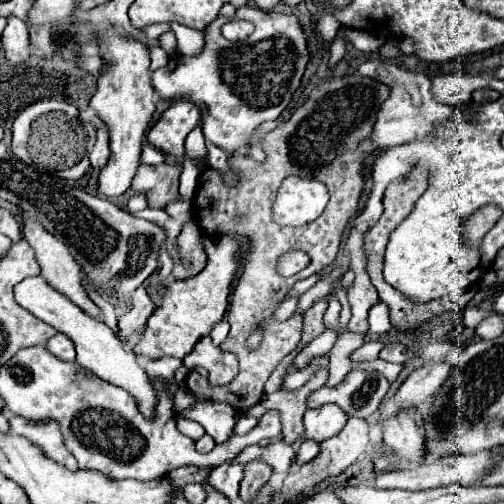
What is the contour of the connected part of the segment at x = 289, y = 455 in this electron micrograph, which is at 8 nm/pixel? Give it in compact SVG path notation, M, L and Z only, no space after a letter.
M277 441L277 443L271 443L269 447L259 447L259 445L251 445L245 449L245 459L265 459L275 473L289 473L291 465L295 463L295 447L293 445L287 445L283 441Z

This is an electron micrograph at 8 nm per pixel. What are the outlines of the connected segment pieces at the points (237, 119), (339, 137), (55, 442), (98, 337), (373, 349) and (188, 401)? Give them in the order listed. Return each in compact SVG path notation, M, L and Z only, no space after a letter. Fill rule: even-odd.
M239 7L233 19L245 19L255 25L253 35L233 43L221 35L225 17L217 17L203 29L205 45L195 57L171 57L167 67L153 73L153 87L163 99L187 97L205 115L205 139L227 153L241 151L249 155L253 137L263 121L273 121L289 105L295 89L301 83L309 61L305 35L295 15L277 11L261 11L257 7Z
M331 75L309 93L307 101L291 115L289 121L281 123L275 131L265 135L265 163L259 165L251 157L243 155L229 157L233 159L233 167L237 167L241 175L245 175L241 187L225 187L225 183L221 183L221 175L211 169L201 175L201 185L193 199L193 215L197 219L197 225L207 235L237 235L243 241L245 251L240 256L243 273L233 289L231 307L227 311L231 331L221 343L221 351L235 353L239 357L241 373L231 381L231 385L211 387L207 381L207 369L197 367L189 371L185 383L189 393L195 397L195 405L209 401L231 403L237 413L251 409L263 399L263 385L269 375L275 371L281 359L299 345L301 325L279 323L271 317L295 281L305 279L335 261L343 231L357 215L359 199L363 193L361 171L367 155L359 149L359 143L373 133L379 107L389 99L389 93L391 89L385 83L369 77ZM291 175L313 177L325 183L331 195L325 211L315 221L303 227L285 227L273 221L273 199L283 179ZM289 251L305 251L311 261L303 271L291 277L281 277L277 273L277 261ZM253 331L263 335L255 351L247 347L247 337L253 335Z
M13 415L9 419L9 425L13 433L25 435L31 443L37 443L47 457L71 471L77 469L77 461L73 459L73 455L69 455L57 421L25 421L23 417Z
M35 275L35 277L27 277L21 283L15 285L13 289L15 293L15 301L25 307L27 311L31 311L35 317L39 317L41 321L49 323L51 327L55 327L59 333L67 335L73 343L75 343L75 351L77 351L77 363L85 369L89 369L91 373L95 373L97 377L101 377L107 383L113 383L117 387L123 387L125 391L129 391L137 403L139 403L139 411L145 417L153 415L153 407L155 407L155 391L145 375L145 371L139 367L135 355L127 353L121 345L121 341L113 335L113 331L99 319L87 315L83 309L79 309L77 305L73 305L69 301L69 297L65 297L63 293L59 293L57 289L53 289L43 275Z
M380 341L365 342L357 351L351 354L351 361L365 362L373 361L378 358L379 352L385 346L385 343Z
M181 387L181 389L175 393L175 403L173 403L173 409L179 413L179 411L187 409L189 405L193 405L193 397L185 391L185 387Z

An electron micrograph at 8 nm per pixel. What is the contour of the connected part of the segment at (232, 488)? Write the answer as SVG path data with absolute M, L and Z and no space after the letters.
M225 461L223 465L219 465L211 471L209 481L213 483L213 487L217 487L217 491L227 495L229 499L235 499L237 491L239 491L239 481L243 479L243 467L245 467L243 463Z

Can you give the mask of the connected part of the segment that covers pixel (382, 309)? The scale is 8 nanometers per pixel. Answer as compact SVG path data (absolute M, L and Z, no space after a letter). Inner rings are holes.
M377 301L371 309L369 309L369 331L371 333L387 333L393 329L391 317L389 317L389 307L383 301Z

